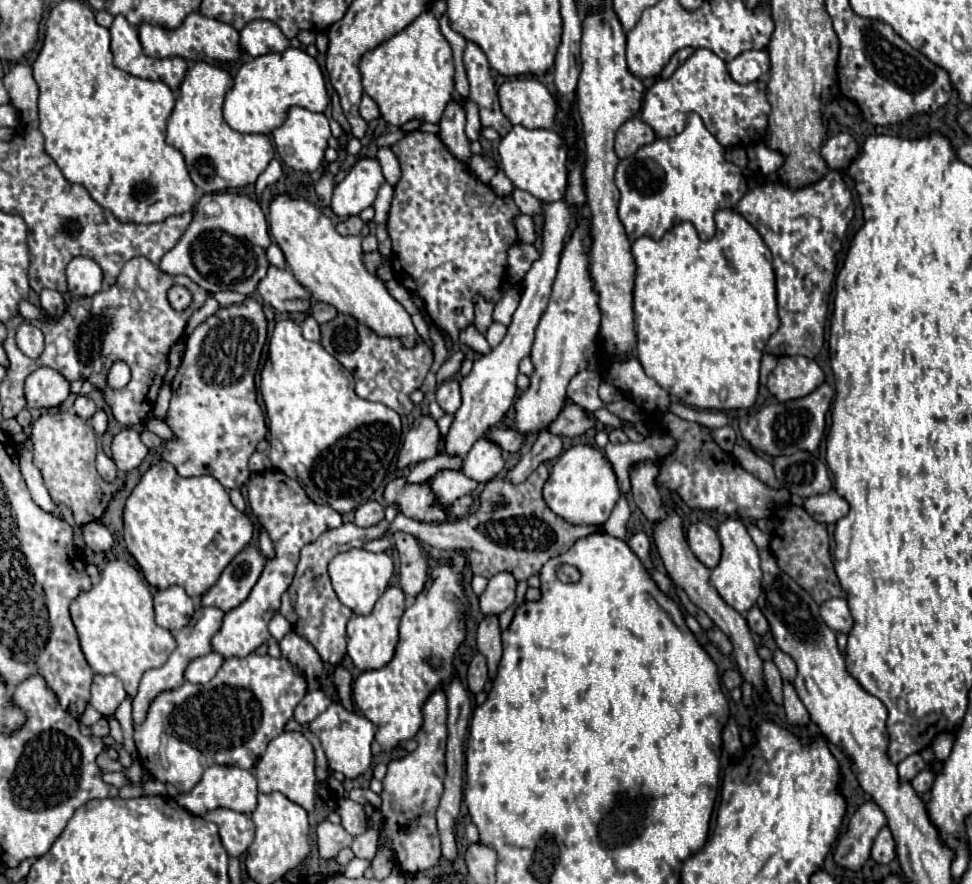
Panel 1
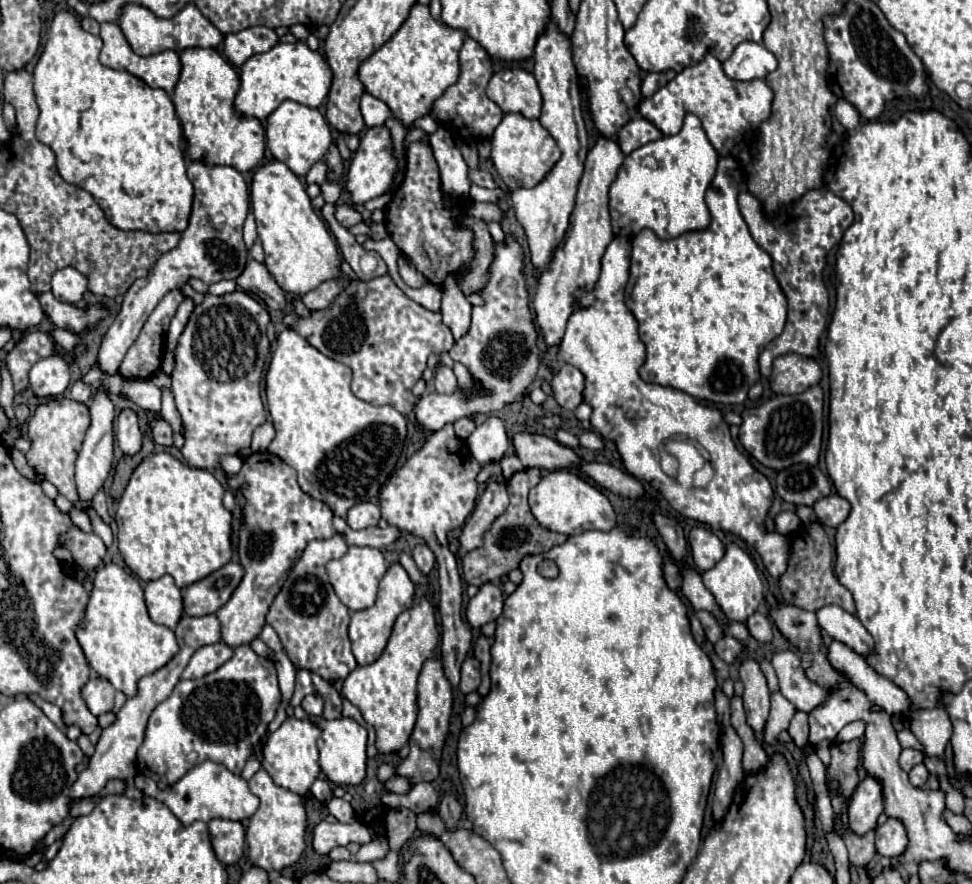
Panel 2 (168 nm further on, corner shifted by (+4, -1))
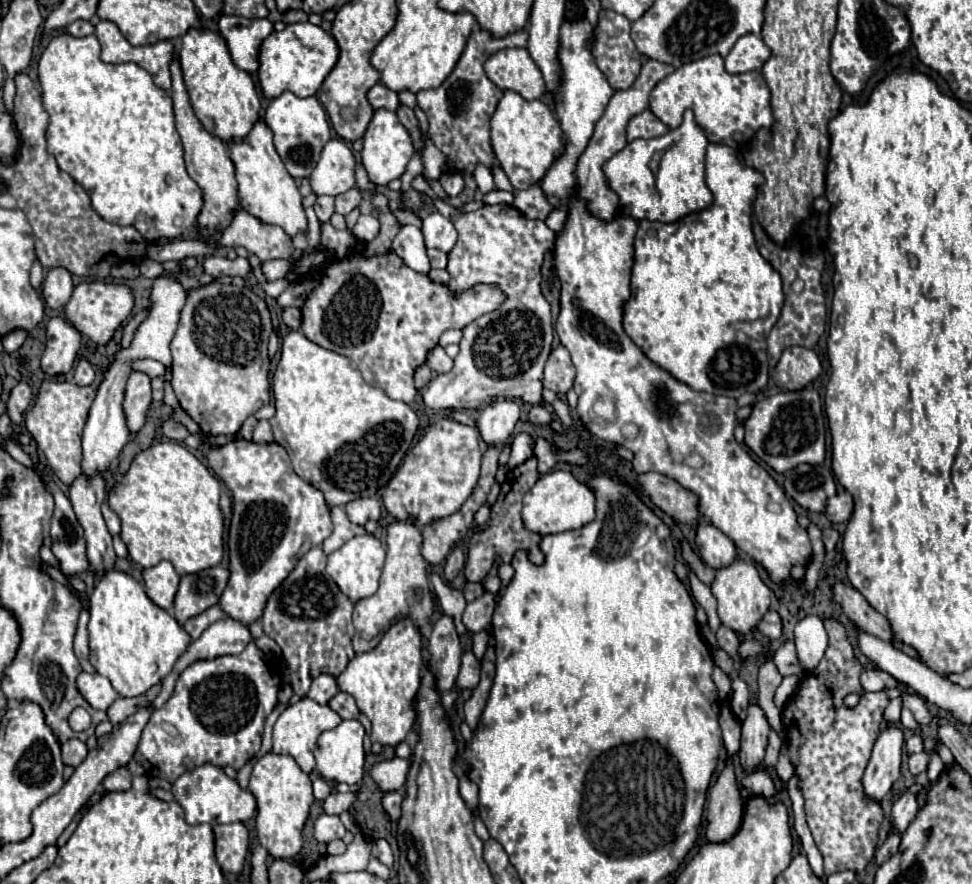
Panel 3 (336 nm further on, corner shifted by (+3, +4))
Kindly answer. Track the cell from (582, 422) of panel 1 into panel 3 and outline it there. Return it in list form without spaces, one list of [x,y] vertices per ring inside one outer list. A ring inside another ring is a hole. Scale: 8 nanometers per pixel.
[[[536,404],[536,406],[532,406],[530,412],[528,412],[528,420],[530,420],[532,424],[550,424],[552,414],[550,414],[542,404]]]

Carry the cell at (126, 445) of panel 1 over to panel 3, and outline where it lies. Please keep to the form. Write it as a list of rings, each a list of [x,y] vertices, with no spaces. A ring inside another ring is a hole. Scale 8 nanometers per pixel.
[[[132,372],[128,378],[128,386],[124,392],[124,416],[130,436],[134,436],[142,426],[146,418],[146,410],[150,406],[150,378],[142,372]]]

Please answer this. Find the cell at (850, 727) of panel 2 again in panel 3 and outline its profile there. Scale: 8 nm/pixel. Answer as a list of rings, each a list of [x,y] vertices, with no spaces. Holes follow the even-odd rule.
[[[900,698],[890,700],[888,708],[884,710],[884,722],[886,722],[888,726],[900,724],[900,708],[902,708],[902,700],[900,700]]]

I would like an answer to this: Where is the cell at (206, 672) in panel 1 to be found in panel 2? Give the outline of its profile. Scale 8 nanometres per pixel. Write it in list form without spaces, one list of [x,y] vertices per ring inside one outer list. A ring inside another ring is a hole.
[[[223,641],[213,643],[213,645],[203,645],[193,653],[181,679],[201,679],[207,673],[215,671],[217,667],[221,667],[231,657],[233,657],[233,647],[229,647]]]

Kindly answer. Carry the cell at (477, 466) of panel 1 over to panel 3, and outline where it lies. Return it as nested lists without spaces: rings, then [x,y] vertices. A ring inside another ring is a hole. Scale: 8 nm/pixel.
[[[502,400],[482,410],[480,418],[476,420],[476,428],[480,430],[480,436],[486,442],[486,446],[502,446],[510,438],[518,418],[518,404],[512,400]]]

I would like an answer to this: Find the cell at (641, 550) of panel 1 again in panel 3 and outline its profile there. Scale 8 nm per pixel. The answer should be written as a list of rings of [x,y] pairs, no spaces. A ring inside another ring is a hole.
[[[554,470],[540,476],[536,484],[524,494],[522,518],[528,530],[538,532],[542,536],[566,530],[578,530],[596,518],[596,496],[584,482],[576,480],[572,472]]]

